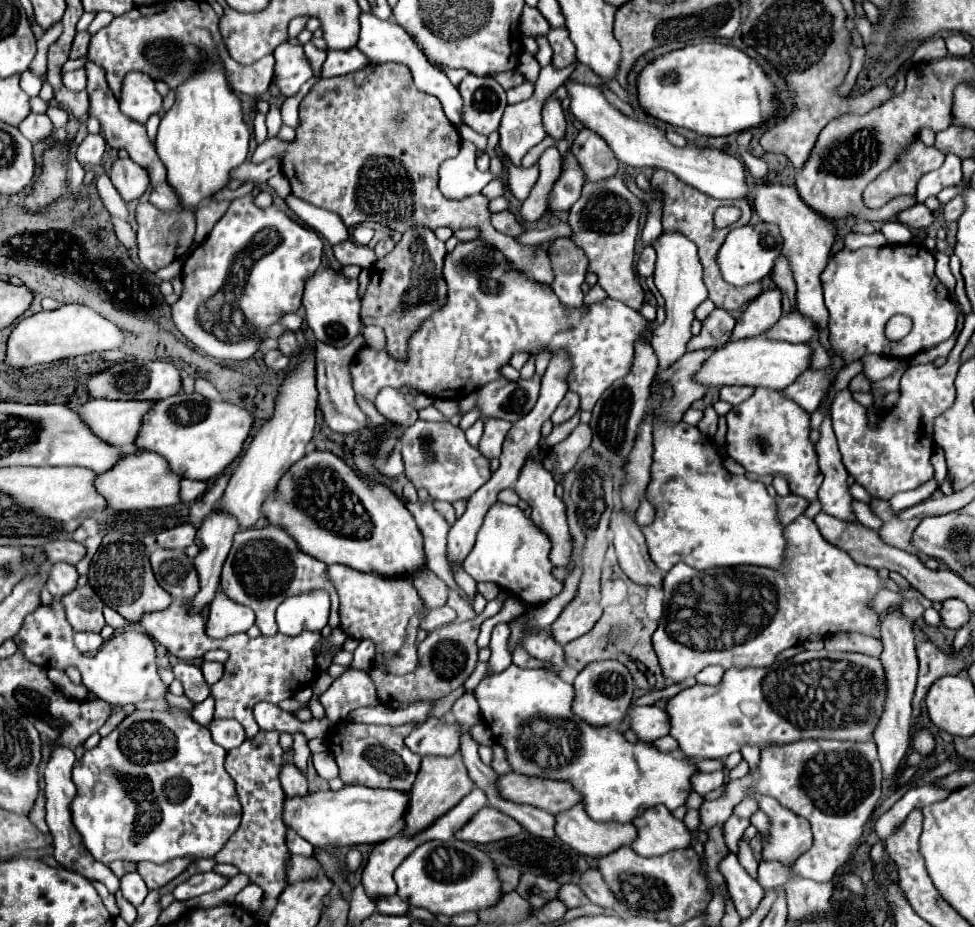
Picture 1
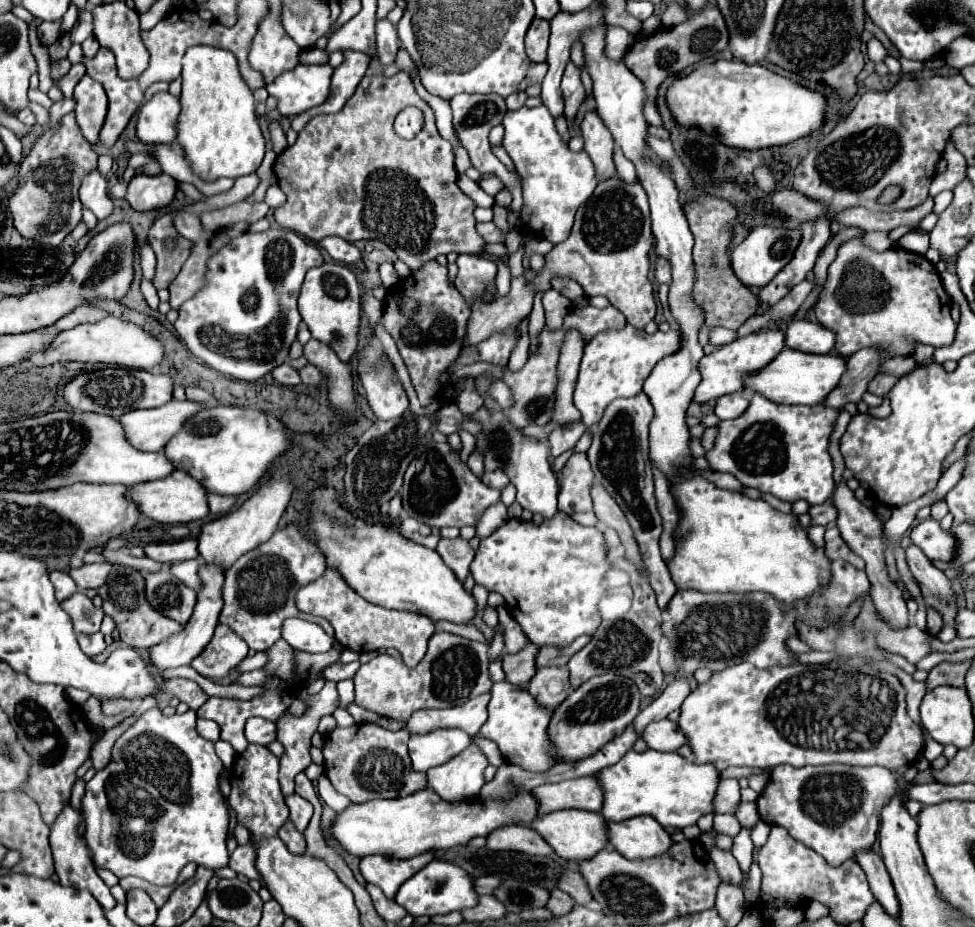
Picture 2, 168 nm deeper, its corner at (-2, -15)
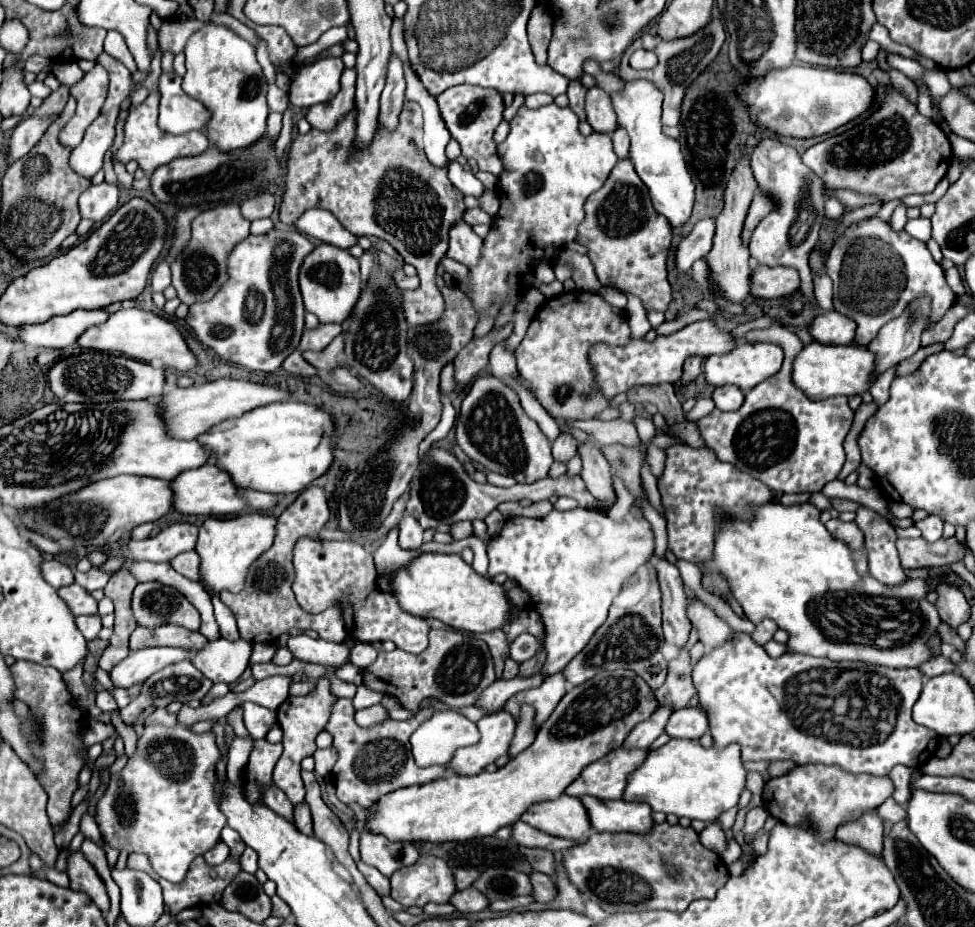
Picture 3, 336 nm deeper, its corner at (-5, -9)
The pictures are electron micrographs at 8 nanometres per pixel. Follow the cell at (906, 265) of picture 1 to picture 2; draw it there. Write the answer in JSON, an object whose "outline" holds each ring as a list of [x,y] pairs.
{"outline":[[[850,239],[840,245],[836,259],[828,267],[828,279],[818,297],[818,303],[814,305],[814,313],[820,325],[834,331],[834,349],[838,355],[844,355],[844,359],[866,347],[874,347],[876,351],[888,353],[890,357],[908,357],[914,353],[916,341],[930,347],[952,345],[956,323],[950,317],[950,305],[952,301],[942,287],[942,279],[926,257],[902,251],[900,247],[892,247],[884,253],[874,253],[868,247],[862,247],[860,239]]]}

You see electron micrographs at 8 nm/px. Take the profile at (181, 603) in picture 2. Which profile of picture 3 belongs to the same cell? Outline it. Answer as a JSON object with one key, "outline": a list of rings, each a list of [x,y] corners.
{"outline":[[[139,583],[133,591],[133,617],[139,627],[157,629],[165,623],[197,631],[201,621],[197,609],[173,587]]]}

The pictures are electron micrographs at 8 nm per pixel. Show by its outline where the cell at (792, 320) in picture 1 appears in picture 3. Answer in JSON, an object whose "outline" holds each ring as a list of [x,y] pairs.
{"outline":[[[827,311],[813,319],[809,333],[825,345],[849,345],[855,339],[855,329],[857,325],[853,319],[837,311]]]}

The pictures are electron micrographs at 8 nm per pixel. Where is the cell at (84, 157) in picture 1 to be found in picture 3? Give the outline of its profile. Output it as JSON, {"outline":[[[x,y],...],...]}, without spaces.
{"outline":[[[109,183],[101,185],[91,185],[85,193],[79,197],[79,213],[85,219],[91,221],[103,221],[117,209],[117,199],[119,199],[119,189]]]}

